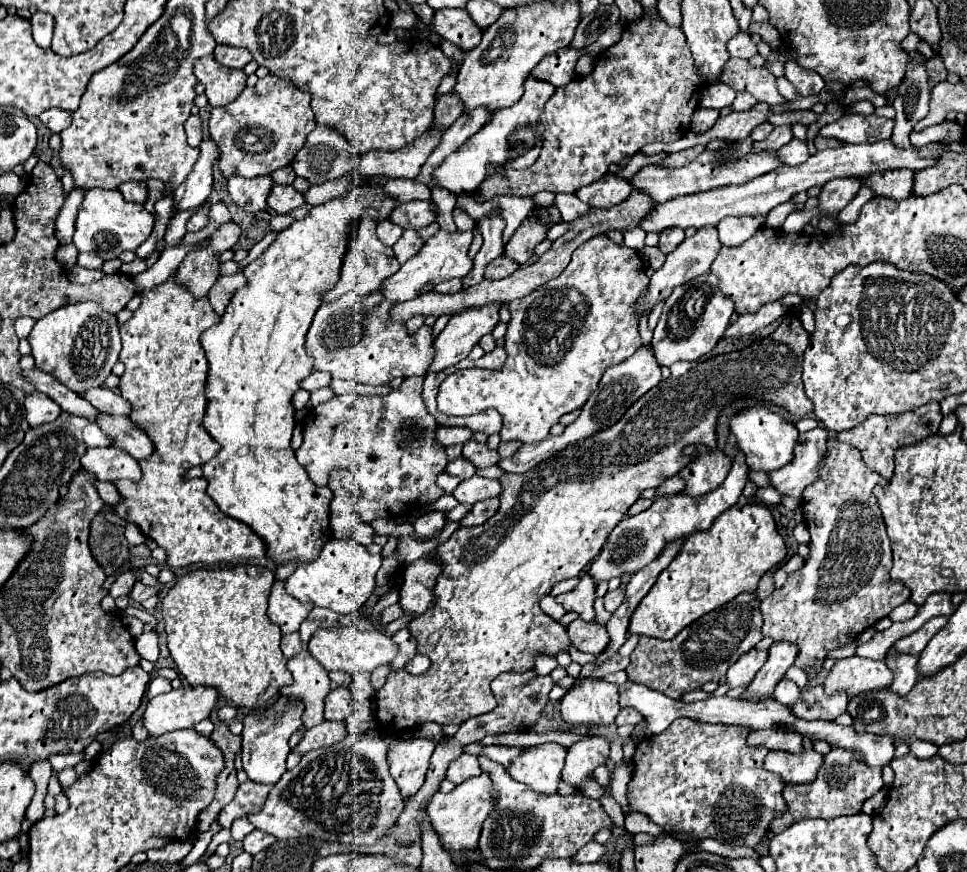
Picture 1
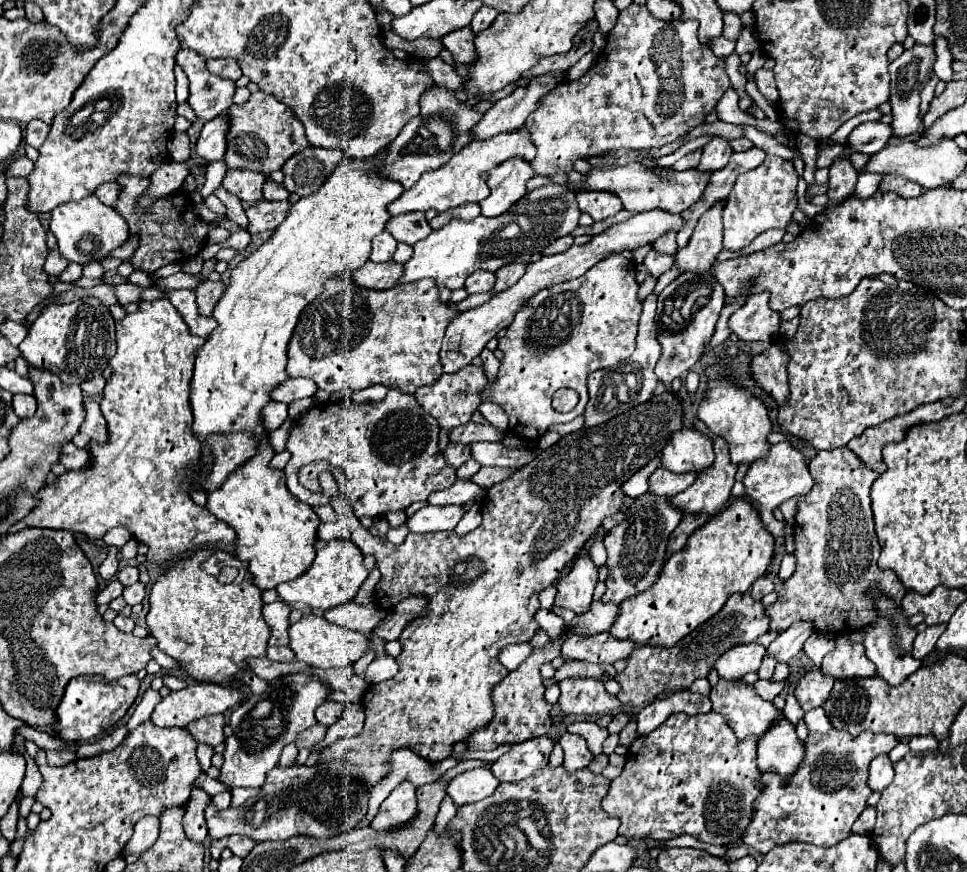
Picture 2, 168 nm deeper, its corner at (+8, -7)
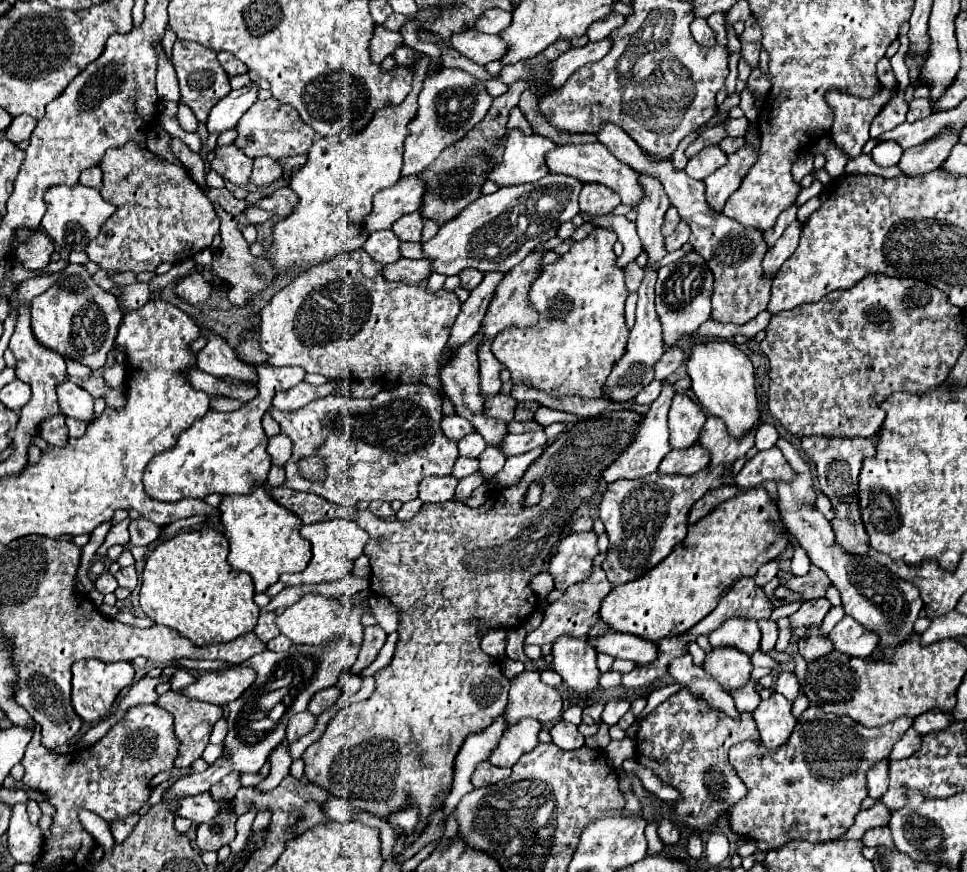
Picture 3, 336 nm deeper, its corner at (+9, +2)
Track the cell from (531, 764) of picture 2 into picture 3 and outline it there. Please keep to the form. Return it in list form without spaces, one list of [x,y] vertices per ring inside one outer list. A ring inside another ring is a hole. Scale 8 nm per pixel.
[[[524,719],[520,725],[506,729],[498,747],[490,755],[490,763],[496,767],[514,767],[524,753],[530,753],[534,747],[538,747],[540,731],[542,725],[532,719]]]

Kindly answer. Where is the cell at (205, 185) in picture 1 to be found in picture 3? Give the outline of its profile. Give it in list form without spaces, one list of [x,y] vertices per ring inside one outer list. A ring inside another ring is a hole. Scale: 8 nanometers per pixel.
[[[252,81],[248,87],[242,87],[238,91],[230,91],[216,107],[212,107],[206,127],[208,133],[224,133],[236,127],[240,117],[252,107],[252,103],[258,99],[258,85]]]

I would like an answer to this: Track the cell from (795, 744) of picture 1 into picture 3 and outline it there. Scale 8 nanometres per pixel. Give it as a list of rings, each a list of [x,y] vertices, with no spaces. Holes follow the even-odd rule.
[[[714,649],[706,655],[702,669],[712,675],[712,679],[720,683],[726,693],[732,693],[750,681],[752,663],[750,657],[736,653],[736,649]]]

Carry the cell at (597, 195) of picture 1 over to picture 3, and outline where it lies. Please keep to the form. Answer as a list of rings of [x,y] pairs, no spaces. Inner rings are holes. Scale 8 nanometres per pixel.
[[[586,183],[580,191],[580,211],[588,215],[608,215],[620,205],[620,197],[612,189],[596,183]]]

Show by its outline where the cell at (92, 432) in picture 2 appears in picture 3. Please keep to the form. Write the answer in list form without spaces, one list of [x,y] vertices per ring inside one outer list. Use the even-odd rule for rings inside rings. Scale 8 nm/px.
[[[64,381],[58,389],[60,397],[60,409],[64,409],[66,417],[74,417],[78,421],[90,421],[94,415],[94,399],[88,391],[80,389],[80,385],[72,381]]]

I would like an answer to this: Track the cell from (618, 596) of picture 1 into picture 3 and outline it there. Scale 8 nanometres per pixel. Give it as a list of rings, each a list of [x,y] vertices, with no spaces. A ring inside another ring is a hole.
[[[652,473],[636,481],[614,481],[608,485],[604,499],[600,503],[600,519],[606,525],[610,547],[602,569],[608,581],[624,585],[628,581],[640,579],[652,567],[656,567],[676,543],[686,537],[688,529],[688,509],[710,489],[716,487],[716,473],[694,475],[664,475]]]

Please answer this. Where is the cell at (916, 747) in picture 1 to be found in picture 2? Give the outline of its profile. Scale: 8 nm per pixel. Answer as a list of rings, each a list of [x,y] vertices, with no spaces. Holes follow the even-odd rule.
[[[911,738],[909,748],[911,752],[927,752],[927,750],[937,750],[939,742],[935,738]]]

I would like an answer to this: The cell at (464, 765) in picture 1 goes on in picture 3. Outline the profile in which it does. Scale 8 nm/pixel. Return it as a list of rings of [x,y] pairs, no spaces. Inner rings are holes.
[[[482,761],[472,775],[472,785],[488,787],[488,785],[494,785],[494,783],[506,779],[508,775],[510,775],[510,769],[500,769],[500,767],[494,767],[490,761]]]

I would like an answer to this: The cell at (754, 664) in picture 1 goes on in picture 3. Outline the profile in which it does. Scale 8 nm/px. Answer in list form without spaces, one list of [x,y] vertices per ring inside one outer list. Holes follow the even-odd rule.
[[[734,617],[710,633],[710,645],[716,649],[734,647],[752,655],[760,647],[760,627],[756,621],[740,621],[740,617]]]

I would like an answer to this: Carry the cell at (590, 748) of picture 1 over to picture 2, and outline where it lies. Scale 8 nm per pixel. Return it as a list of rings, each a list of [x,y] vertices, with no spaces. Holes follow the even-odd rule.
[[[565,732],[565,734],[559,738],[559,744],[561,744],[563,752],[565,752],[563,766],[565,766],[567,772],[581,770],[581,768],[589,766],[589,762],[593,760],[593,754],[589,752],[585,738],[581,738],[581,736],[577,736],[577,734]]]

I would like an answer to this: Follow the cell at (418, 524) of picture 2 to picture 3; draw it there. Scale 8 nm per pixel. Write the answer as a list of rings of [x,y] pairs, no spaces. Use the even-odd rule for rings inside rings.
[[[474,473],[472,477],[464,477],[464,479],[460,479],[460,483],[458,483],[458,487],[456,487],[454,501],[456,501],[456,503],[466,501],[478,485],[482,485],[482,475],[480,475],[480,473]]]

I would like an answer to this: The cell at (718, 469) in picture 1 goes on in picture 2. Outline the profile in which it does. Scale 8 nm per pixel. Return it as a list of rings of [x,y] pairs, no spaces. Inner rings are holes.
[[[683,426],[677,434],[673,434],[673,438],[669,438],[661,458],[663,468],[667,470],[701,472],[713,464],[715,454],[711,440],[703,432]]]

